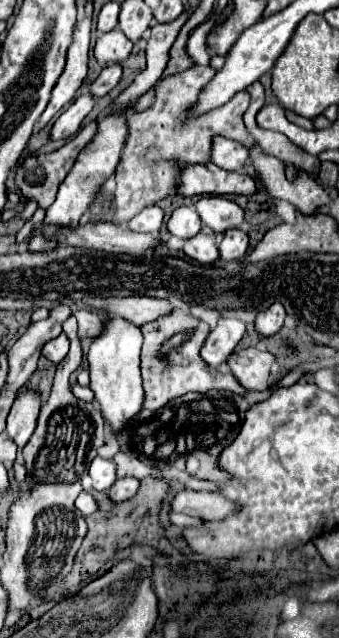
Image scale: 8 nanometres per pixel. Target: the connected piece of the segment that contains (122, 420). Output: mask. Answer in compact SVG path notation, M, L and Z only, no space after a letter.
M112 318L106 330L92 342L88 352L90 362L90 388L96 394L96 402L100 404L102 418L110 424L114 434L138 418L144 404L142 390L142 374L140 374L140 348L142 348L142 332L138 326L124 318Z

